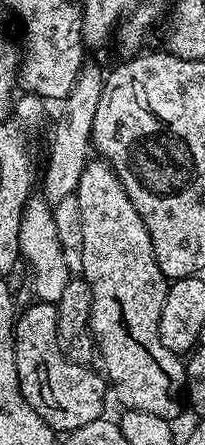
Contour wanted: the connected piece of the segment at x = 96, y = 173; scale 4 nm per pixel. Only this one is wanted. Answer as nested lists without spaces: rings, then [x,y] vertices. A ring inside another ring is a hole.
[[[89,159],[74,194],[78,198],[78,211],[82,213],[82,278],[92,291],[92,338],[98,356],[104,359],[107,383],[125,409],[146,410],[146,414],[172,418],[180,404],[182,408],[186,396],[185,361],[177,353],[166,350],[162,338],[158,338],[158,318],[162,314],[169,281],[164,279],[154,258],[150,234],[138,210],[134,210],[134,202],[130,202],[116,171],[105,160]]]

